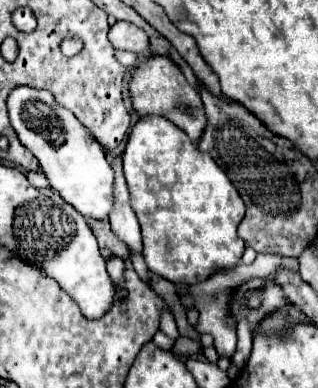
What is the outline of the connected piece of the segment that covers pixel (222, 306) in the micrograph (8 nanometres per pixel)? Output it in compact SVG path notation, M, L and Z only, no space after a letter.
M258 255L252 265L238 263L234 269L216 271L208 281L190 287L186 297L180 297L182 303L186 305L186 309L194 303L194 307L200 313L196 329L200 333L210 333L214 337L214 345L218 347L220 357L228 357L230 359L234 355L234 351L236 351L236 331L234 331L234 325L232 325L232 321L228 317L228 299L230 299L228 291L236 289L236 285L240 285L240 281L246 281L248 277L256 277L256 275L264 275L266 277L266 273L272 273L272 271L276 273L276 269L282 269L282 267L298 271L298 259L288 259L288 257L282 257L282 255Z

